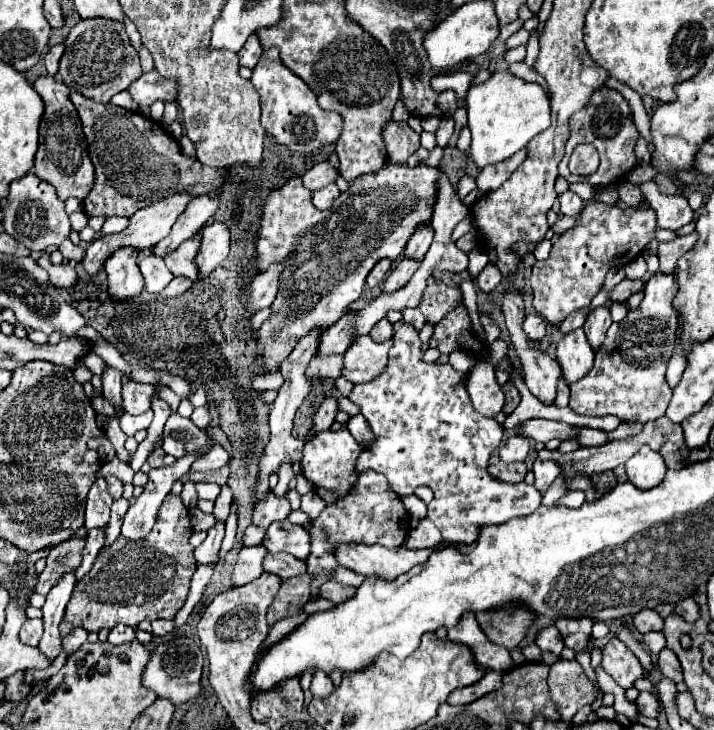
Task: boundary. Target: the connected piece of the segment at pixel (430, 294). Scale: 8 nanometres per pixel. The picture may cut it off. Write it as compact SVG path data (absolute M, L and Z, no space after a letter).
M428 279L426 291L422 295L420 311L422 315L426 315L428 323L438 323L450 313L450 309L458 307L460 303L462 303L462 291L458 287L446 285L436 279Z

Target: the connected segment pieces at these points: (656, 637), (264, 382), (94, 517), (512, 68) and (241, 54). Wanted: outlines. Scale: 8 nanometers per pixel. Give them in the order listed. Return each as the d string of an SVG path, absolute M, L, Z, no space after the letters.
M646 633L642 635L642 643L652 655L658 655L658 651L666 645L666 639L662 633Z
M279 371L268 375L255 375L252 377L252 386L256 391L279 389L282 384L283 377Z
M96 479L96 483L92 485L90 493L88 493L88 503L86 503L86 529L94 529L94 527L102 527L108 523L110 519L110 505L112 505L112 497L106 489L106 481L104 479Z
M524 61L510 64L508 66L508 70L515 77L521 78L527 82L538 83L550 97L550 91L544 81L544 78L530 68Z
M250 35L250 39L246 41L246 45L242 47L242 51L238 51L238 59L240 59L240 65L242 67L254 67L258 63L262 55L262 47L260 47L260 41L256 35Z

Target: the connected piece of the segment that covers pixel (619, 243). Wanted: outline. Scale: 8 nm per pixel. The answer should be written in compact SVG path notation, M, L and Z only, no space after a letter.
M588 203L580 223L568 229L550 251L546 261L536 261L532 267L530 285L534 291L534 309L550 325L564 321L574 311L590 307L590 301L600 291L604 277L612 267L622 267L640 257L644 247L654 239L656 215L652 207L636 205L618 209L606 203Z

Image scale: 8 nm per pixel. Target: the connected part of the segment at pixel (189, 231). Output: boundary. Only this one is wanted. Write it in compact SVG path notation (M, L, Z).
M218 193L216 197L210 197L210 195L198 195L194 197L186 211L178 217L178 221L174 223L170 235L166 239L162 239L156 247L154 247L154 255L158 257L164 257L166 253L174 251L182 241L190 239L216 211L218 211L218 205L220 205L220 197L222 193Z

